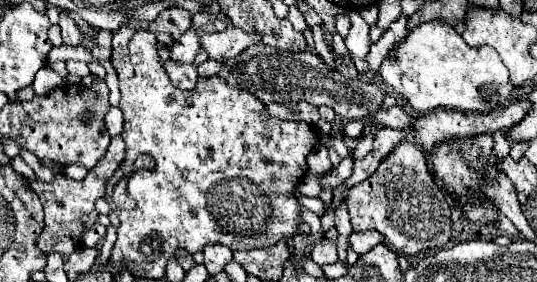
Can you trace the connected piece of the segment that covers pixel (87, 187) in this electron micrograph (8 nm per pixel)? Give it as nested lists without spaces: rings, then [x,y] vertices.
[[[117,135],[111,139],[111,145],[107,149],[107,153],[99,159],[99,163],[87,173],[87,177],[83,181],[73,181],[67,175],[57,175],[55,181],[45,183],[45,181],[29,181],[31,189],[39,195],[41,203],[43,203],[43,211],[45,211],[45,227],[37,239],[37,245],[41,251],[45,253],[61,253],[65,259],[77,249],[77,245],[81,245],[81,233],[85,229],[89,229],[95,219],[97,219],[97,211],[95,211],[95,201],[99,197],[103,197],[105,193],[105,183],[107,179],[113,177],[113,173],[117,171],[119,163],[125,157],[125,143],[123,137]]]

